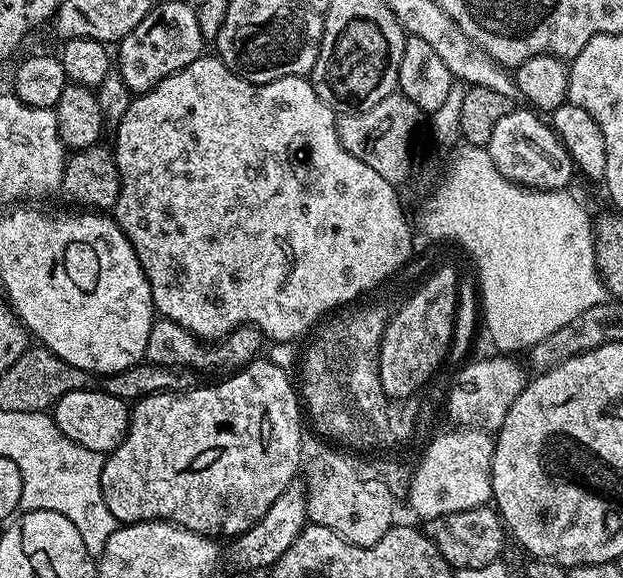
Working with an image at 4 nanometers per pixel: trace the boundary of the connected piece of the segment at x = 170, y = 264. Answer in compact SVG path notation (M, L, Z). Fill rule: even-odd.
M218 57L211 58L195 59L186 69L166 77L158 86L137 94L122 121L115 124L114 154L120 174L120 192L114 218L142 265L152 290L152 306L163 318L182 325L182 329L205 341L222 339L236 327L249 326L258 328L265 340L291 343L299 340L299 335L307 336L313 324L329 311L387 284L384 282L395 271L403 272L414 255L412 227L400 204L400 195L396 192L399 190L342 146L336 132L337 112L320 100L307 78L291 75L269 83L251 83L235 75Z

